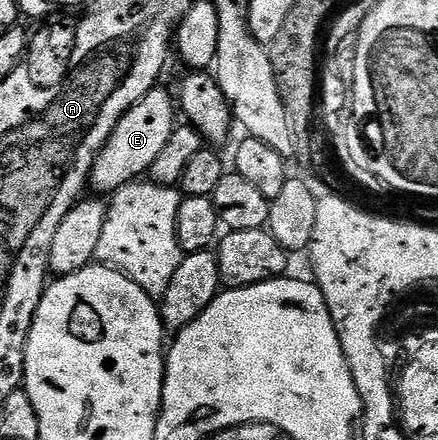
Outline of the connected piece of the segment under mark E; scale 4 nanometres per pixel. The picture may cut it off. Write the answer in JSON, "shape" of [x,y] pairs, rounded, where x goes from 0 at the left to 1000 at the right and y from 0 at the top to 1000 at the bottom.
{"shape":[[[352,202],[336,211],[336,220],[326,220],[304,241],[299,250],[272,275],[272,284],[263,284],[263,293],[253,302],[253,311],[244,320],[244,330],[226,348],[226,357],[212,377],[212,395],[208,400],[208,425],[221,439],[256,439],[285,425],[295,416],[320,409],[324,400],[338,391],[345,375],[354,375],[354,357],[363,357],[363,348],[372,341],[372,330],[381,330],[381,320],[390,320],[390,302],[395,291],[409,280],[409,243],[381,209],[370,202]]]}

